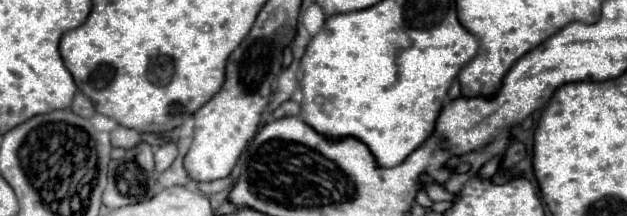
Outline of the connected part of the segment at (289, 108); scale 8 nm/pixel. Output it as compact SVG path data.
M288 100L288 102L284 102L284 104L274 112L274 116L276 116L276 118L284 118L284 116L298 116L298 112L300 112L300 106L298 106L296 102Z

